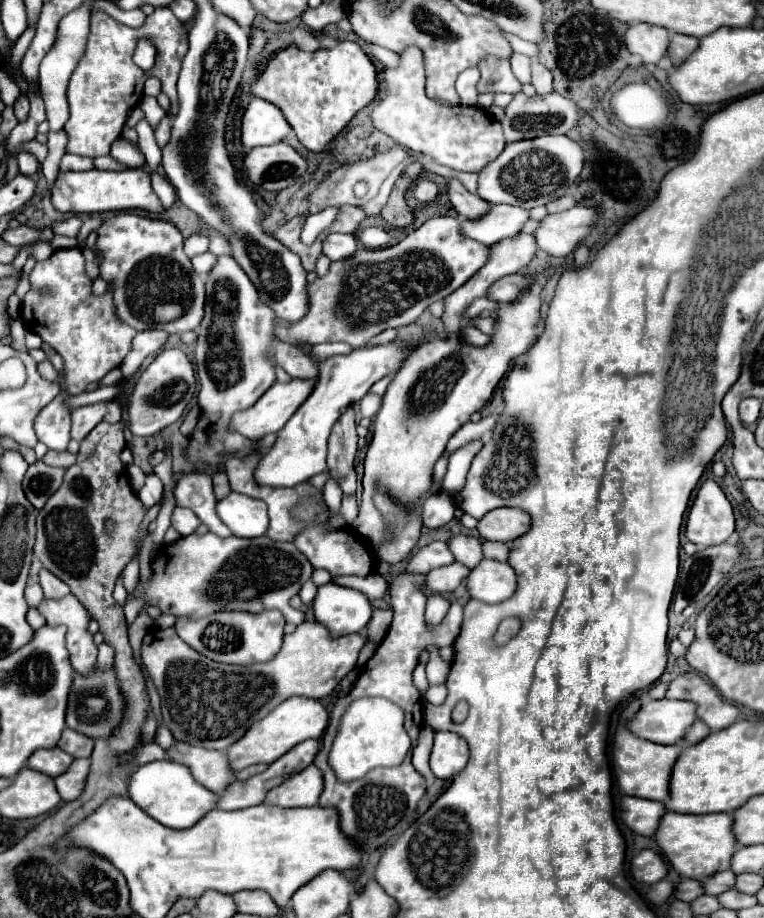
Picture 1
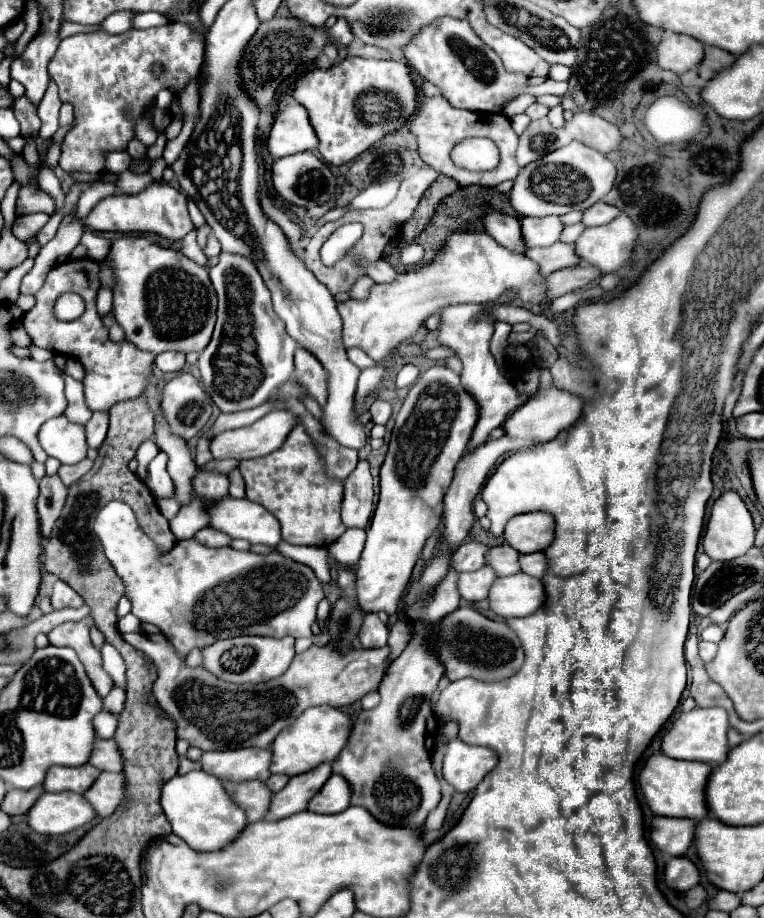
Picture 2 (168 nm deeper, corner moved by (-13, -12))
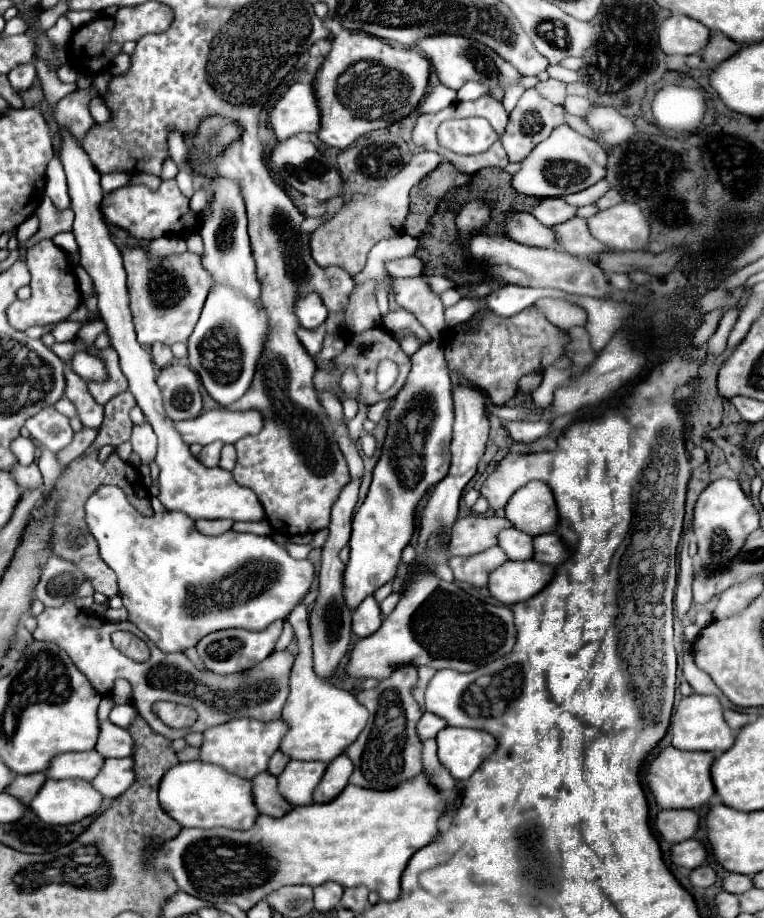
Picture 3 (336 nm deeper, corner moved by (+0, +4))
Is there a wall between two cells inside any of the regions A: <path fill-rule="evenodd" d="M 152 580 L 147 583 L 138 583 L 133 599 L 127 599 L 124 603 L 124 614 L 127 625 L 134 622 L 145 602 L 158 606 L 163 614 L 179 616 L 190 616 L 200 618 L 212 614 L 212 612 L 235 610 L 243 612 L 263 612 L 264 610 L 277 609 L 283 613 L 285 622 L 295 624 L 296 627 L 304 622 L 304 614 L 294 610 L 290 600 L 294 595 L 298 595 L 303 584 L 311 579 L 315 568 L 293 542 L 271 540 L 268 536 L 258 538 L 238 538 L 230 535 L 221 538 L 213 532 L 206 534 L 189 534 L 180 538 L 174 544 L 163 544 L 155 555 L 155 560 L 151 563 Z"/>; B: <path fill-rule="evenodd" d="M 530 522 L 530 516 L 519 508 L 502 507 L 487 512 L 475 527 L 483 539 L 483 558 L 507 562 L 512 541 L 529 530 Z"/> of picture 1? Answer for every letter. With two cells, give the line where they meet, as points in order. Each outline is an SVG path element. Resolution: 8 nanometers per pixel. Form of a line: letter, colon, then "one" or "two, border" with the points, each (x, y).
A: one
B: two, border (483, 541), (493, 540), (510, 543)

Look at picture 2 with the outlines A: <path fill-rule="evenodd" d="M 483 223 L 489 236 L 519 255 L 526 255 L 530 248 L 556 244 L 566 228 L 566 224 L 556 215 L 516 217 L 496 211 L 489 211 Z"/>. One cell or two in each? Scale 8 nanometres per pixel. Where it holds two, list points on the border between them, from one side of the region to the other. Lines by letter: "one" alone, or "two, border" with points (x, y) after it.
A: two, border (520, 217), (519, 223), (521, 225), (523, 241), (528, 248)

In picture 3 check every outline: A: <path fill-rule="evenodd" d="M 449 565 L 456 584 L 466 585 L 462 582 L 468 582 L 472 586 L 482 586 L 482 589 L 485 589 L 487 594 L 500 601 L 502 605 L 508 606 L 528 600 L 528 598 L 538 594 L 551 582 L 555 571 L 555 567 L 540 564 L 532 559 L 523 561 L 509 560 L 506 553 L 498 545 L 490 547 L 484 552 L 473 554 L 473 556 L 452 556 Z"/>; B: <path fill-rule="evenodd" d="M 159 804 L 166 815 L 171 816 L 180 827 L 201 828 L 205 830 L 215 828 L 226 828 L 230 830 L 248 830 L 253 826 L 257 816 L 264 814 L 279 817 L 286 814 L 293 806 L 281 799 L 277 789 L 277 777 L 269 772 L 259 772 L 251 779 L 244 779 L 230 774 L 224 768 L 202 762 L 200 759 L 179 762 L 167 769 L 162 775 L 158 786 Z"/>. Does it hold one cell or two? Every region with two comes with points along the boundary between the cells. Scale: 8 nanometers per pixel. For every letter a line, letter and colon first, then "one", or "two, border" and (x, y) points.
A: two, border (508, 559), (500, 563), (487, 576), (485, 588)
B: two, border (251, 779), (251, 796), (254, 806), (259, 813)

